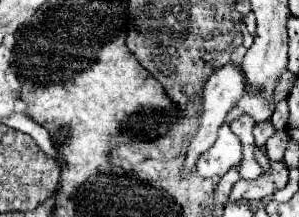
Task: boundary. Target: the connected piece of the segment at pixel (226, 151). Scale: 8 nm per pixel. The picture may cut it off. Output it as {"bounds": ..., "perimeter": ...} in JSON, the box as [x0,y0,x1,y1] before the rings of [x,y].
{"bounds":[197,125,241,179],"perimeter":[[[223,125],[219,129],[217,141],[211,145],[207,153],[199,157],[197,175],[203,179],[219,179],[231,167],[239,165],[239,161],[241,161],[241,141],[229,129],[229,125]]]}

